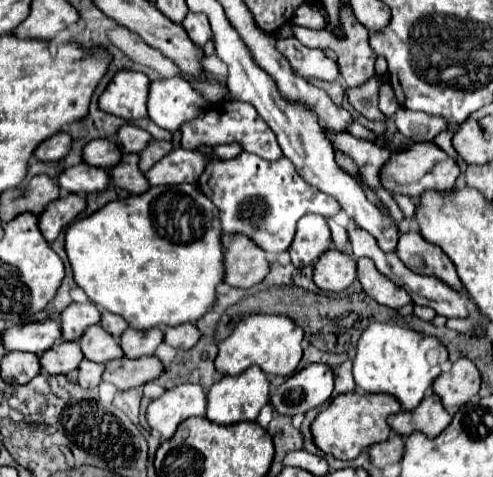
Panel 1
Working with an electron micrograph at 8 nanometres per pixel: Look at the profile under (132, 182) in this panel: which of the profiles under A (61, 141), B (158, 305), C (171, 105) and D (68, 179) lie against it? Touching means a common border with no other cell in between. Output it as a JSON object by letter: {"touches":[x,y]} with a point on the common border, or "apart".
{"A":"apart","B":{"touches":[141,193]},"C":"apart","D":{"touches":[109,177]}}

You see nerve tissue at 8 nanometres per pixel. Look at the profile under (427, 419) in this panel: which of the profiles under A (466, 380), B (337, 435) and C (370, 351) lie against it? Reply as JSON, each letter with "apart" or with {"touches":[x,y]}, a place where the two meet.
{"A":{"touches":[440,400]},"B":{"touches":[388,422]},"C":{"touches":[418,404]}}

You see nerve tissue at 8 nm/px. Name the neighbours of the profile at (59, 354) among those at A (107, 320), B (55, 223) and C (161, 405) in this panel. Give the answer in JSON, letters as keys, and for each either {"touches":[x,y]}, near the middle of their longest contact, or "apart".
{"A":"apart","B":"apart","C":"apart"}

